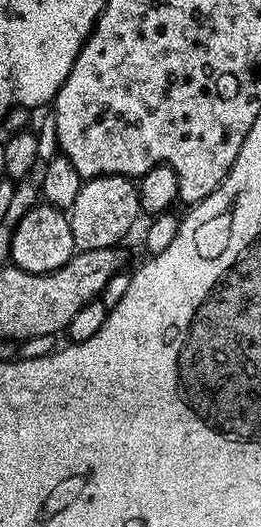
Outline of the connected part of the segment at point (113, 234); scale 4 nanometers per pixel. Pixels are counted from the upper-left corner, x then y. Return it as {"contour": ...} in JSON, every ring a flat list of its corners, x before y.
{"contour":[[98,176,95,180,85,181,80,194,76,194,76,202,68,209,68,215,77,251,104,250,121,245,134,219,140,216,135,181,129,176]]}

